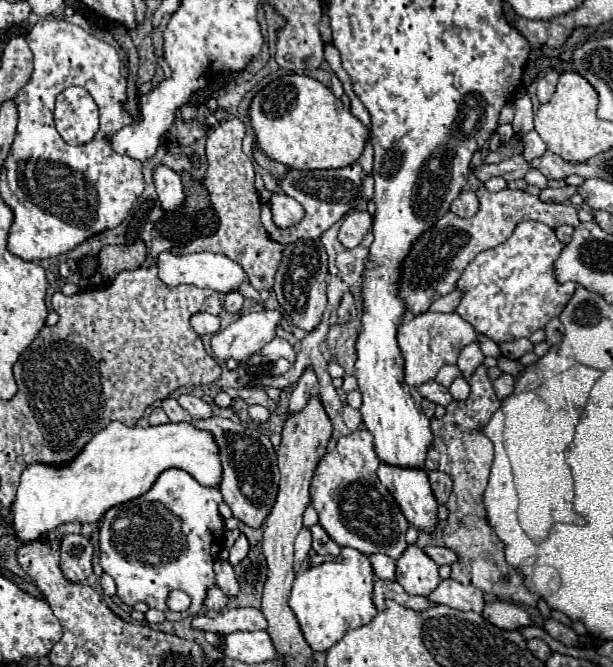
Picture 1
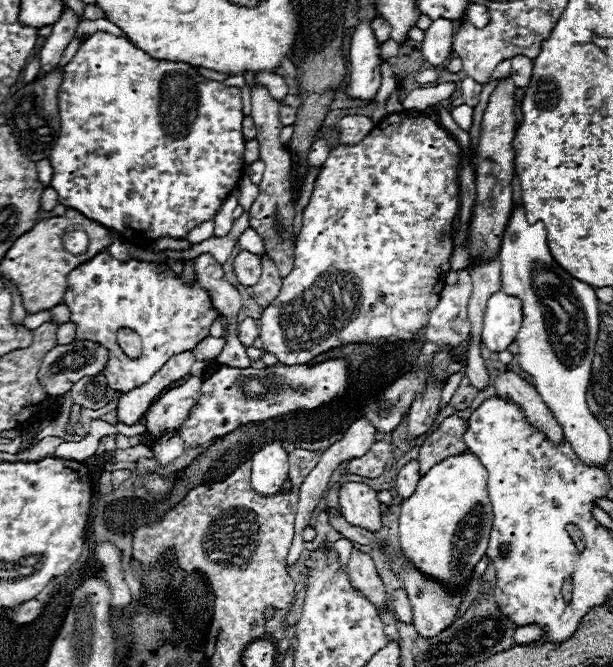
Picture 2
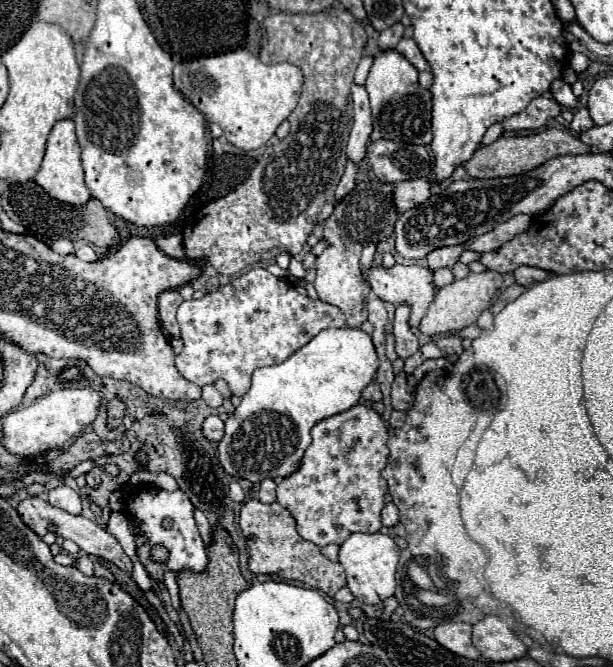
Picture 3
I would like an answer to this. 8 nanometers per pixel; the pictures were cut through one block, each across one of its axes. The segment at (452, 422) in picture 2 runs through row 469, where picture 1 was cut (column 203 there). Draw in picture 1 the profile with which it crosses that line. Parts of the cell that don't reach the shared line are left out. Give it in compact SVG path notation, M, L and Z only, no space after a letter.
M166 398L162 402L162 408L170 422L188 422L198 430L206 430L212 434L212 438L218 444L220 450L220 462L222 462L222 480L220 480L220 492L224 496L224 502L230 506L234 518L240 522L258 528L266 520L268 512L272 510L272 504L276 502L278 492L278 466L276 466L276 450L272 448L272 442L266 434L262 434L254 426L246 426L242 422L232 422L226 418L206 418L196 420L192 418L174 398Z

